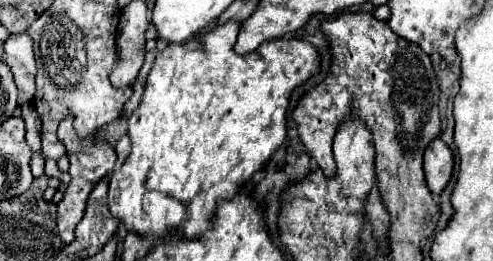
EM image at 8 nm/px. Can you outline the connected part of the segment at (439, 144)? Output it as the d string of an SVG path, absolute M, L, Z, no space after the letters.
M436 138L425 149L423 166L430 192L440 194L452 176L452 150L440 138Z

